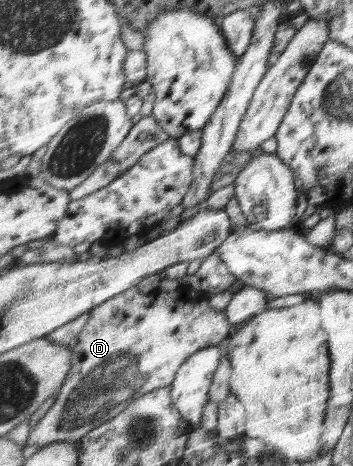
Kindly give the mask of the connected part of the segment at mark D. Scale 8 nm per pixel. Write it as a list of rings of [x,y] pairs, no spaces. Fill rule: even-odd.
[[[135,287],[96,308],[91,313],[90,324],[80,333],[79,343],[72,348],[72,370],[68,373],[61,394],[40,423],[31,430],[26,445],[78,442],[95,428],[124,412],[135,399],[174,385],[178,371],[193,354],[211,346],[225,344],[234,334],[235,327],[232,321],[228,321],[228,308],[213,310],[209,297],[210,294],[202,290],[179,288],[173,292],[161,292],[157,289],[145,294]]]

